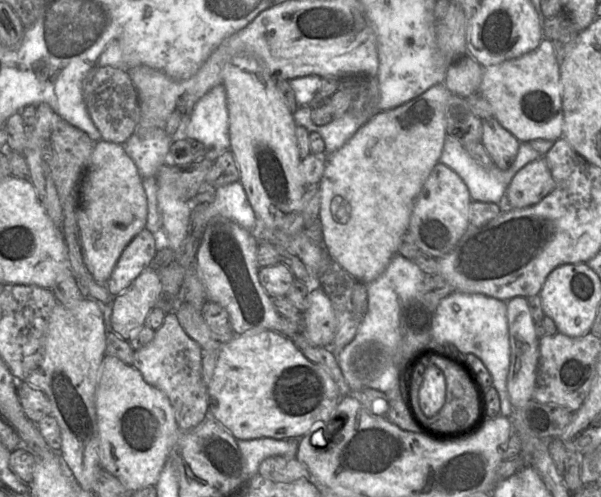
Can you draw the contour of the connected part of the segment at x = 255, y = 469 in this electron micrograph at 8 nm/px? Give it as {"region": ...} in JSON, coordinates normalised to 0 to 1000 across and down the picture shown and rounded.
{"region":[[[431,881],[394,885],[413,962],[431,954],[433,932],[451,918],[493,918],[498,883]]]}

